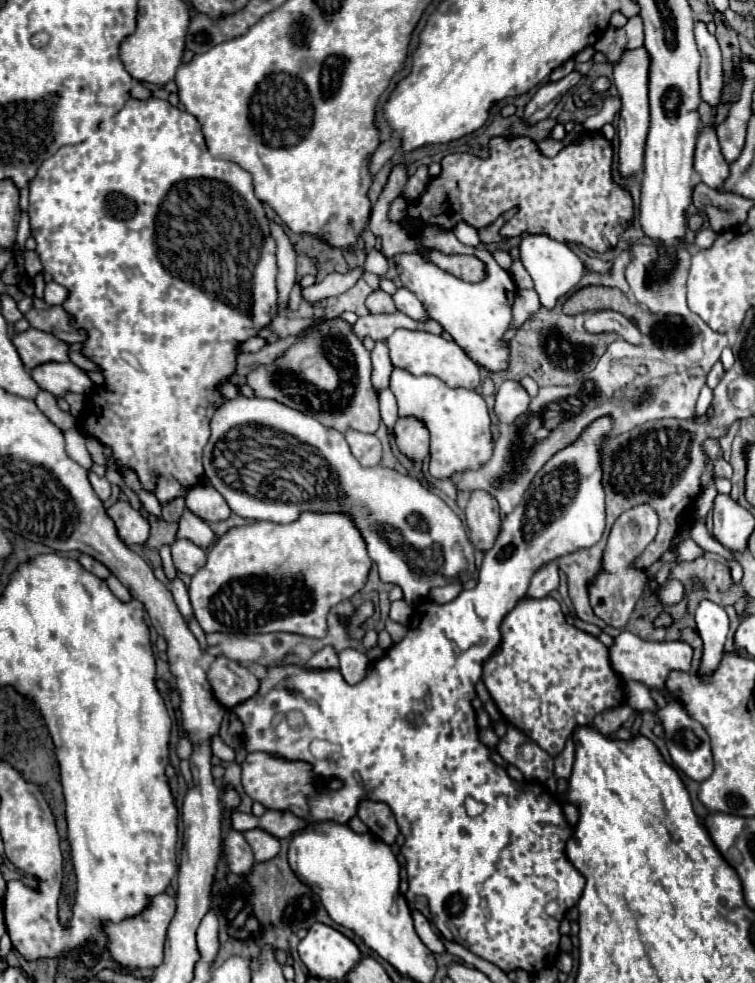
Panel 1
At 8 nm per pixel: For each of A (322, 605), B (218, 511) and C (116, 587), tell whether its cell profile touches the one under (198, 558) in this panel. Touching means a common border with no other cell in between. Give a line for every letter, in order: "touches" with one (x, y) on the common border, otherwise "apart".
A: touches (203, 565)
B: apart
C: apart

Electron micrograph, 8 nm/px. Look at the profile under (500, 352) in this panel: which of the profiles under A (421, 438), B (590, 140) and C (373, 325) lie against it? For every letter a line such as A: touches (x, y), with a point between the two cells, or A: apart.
A: apart
B: touches (437, 225)
C: touches (438, 323)

